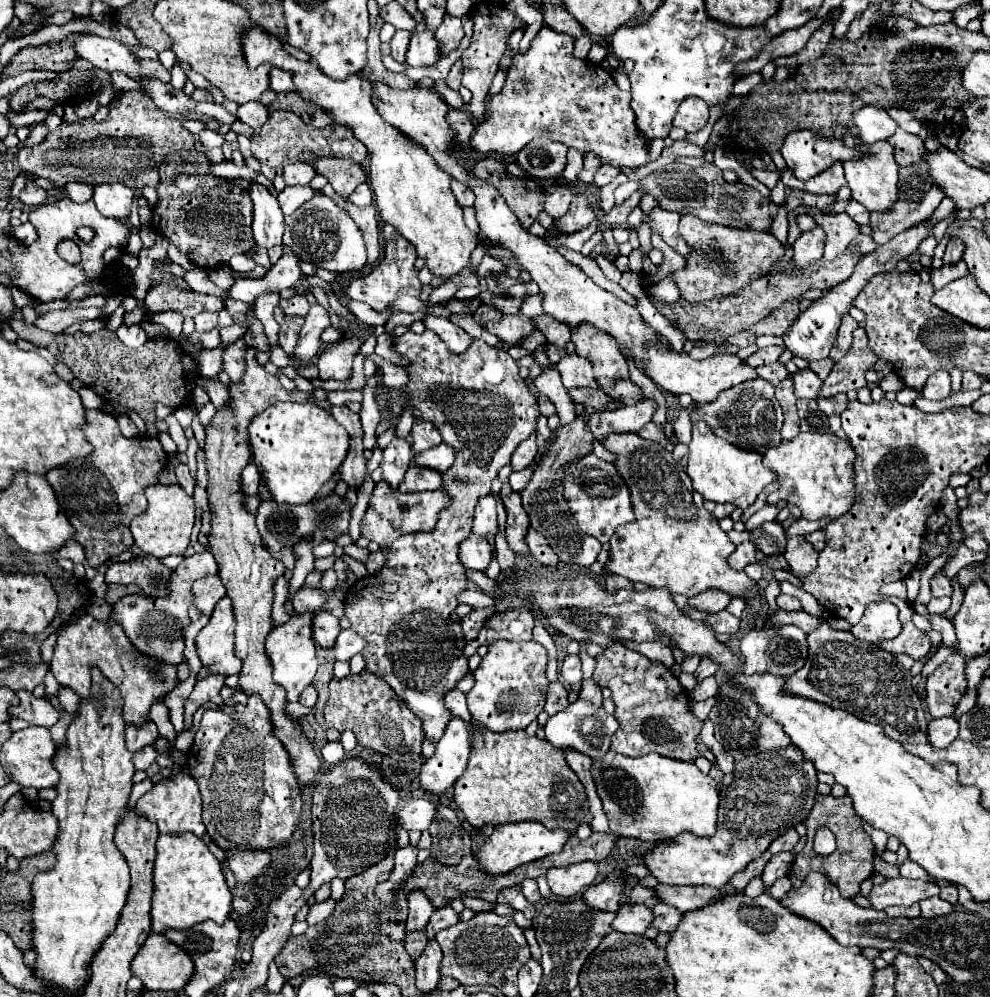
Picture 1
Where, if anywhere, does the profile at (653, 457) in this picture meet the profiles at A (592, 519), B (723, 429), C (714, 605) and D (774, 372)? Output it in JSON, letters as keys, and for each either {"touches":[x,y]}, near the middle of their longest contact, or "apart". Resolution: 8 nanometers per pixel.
{"A":{"touches":[631,500]},"B":"apart","C":{"touches":[712,589]},"D":"apart"}

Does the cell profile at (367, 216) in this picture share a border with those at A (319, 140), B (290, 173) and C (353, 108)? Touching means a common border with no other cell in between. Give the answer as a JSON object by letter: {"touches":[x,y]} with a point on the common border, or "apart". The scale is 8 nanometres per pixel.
{"A":"apart","B":"apart","C":{"touches":[377,212]}}

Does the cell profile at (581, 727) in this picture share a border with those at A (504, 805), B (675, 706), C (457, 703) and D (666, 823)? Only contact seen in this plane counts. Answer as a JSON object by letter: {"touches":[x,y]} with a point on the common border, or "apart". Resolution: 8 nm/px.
{"A":{"touches":[553,744]},"B":{"touches":[616,730]},"C":"apart","D":{"touches":[601,756]}}

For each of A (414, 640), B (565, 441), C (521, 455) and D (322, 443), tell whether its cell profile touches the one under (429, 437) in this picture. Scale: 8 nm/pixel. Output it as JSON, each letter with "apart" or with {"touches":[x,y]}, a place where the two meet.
{"A":{"touches":[439,432]},"B":"apart","C":"apart","D":"apart"}

